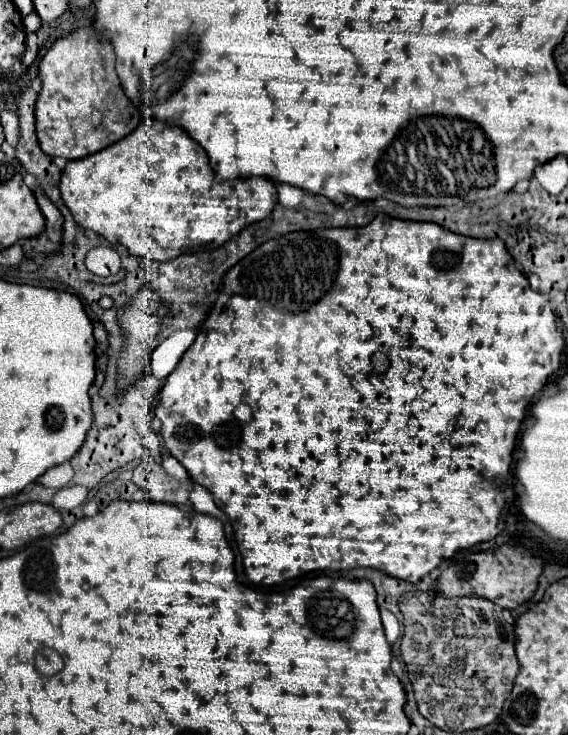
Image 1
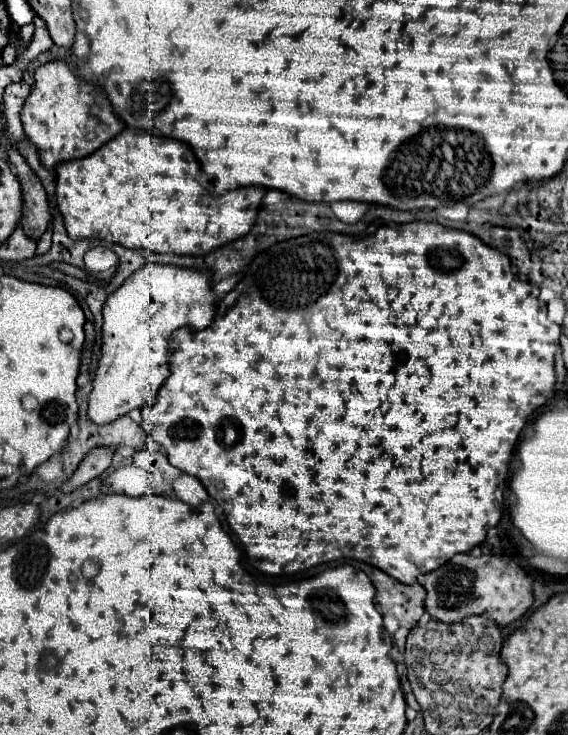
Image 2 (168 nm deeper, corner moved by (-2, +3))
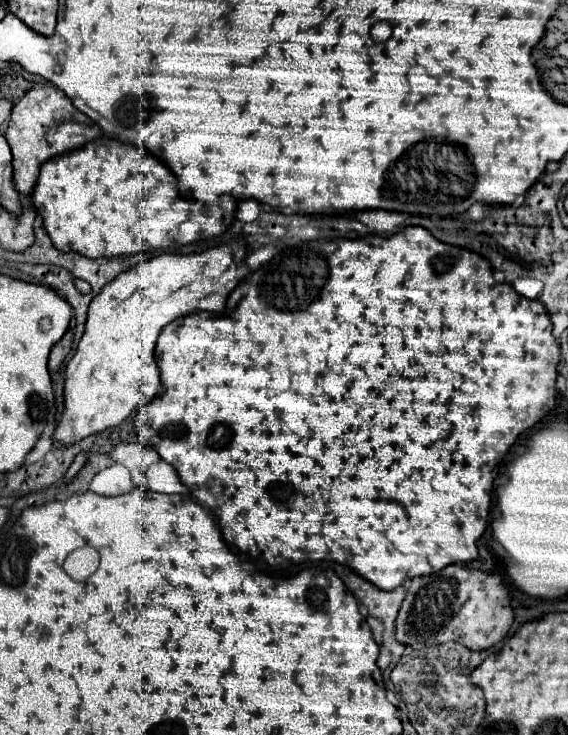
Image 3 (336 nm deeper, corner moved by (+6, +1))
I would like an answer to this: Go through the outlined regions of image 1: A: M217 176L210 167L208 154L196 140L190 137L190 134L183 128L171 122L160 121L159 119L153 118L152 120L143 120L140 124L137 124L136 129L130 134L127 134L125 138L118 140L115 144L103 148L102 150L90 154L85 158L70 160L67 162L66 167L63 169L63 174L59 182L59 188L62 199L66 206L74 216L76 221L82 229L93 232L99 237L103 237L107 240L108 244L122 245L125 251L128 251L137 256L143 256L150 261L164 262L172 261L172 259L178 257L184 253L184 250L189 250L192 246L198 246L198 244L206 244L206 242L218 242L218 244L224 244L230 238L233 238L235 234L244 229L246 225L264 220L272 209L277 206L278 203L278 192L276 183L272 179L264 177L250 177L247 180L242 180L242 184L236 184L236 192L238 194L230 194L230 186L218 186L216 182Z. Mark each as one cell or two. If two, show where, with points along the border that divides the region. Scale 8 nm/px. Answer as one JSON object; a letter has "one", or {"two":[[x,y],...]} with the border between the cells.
{"A":"one"}

